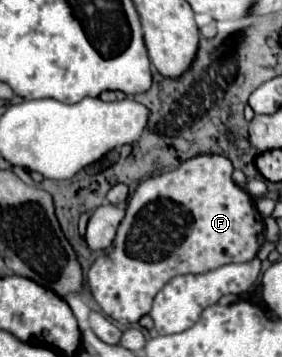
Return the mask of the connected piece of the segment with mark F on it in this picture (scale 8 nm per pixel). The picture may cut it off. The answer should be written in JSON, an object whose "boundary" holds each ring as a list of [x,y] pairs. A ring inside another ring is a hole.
{"boundary":[[[201,153],[201,155],[195,155],[187,161],[183,161],[177,169],[169,171],[169,173],[163,173],[163,175],[157,175],[157,177],[149,177],[145,181],[139,183],[139,187],[135,189],[135,193],[129,197],[127,201],[127,213],[125,213],[125,219],[121,221],[119,229],[117,229],[117,237],[113,241],[113,249],[103,253],[95,263],[93,267],[89,269],[89,289],[95,297],[95,301],[101,305],[101,309],[105,311],[105,315],[109,315],[111,319],[115,319],[117,323],[121,325],[135,325],[143,315],[147,315],[151,311],[151,305],[153,305],[153,299],[157,295],[157,291],[161,291],[161,287],[171,281],[173,277],[177,275],[185,275],[185,273],[207,273],[207,271],[213,271],[221,265],[227,265],[227,263],[245,263],[245,261],[251,261],[259,247],[263,245],[265,241],[265,225],[263,225],[263,217],[259,215],[257,207],[255,207],[255,199],[243,191],[235,181],[233,181],[233,165],[231,161],[225,157],[225,155],[207,155],[207,153]]]}

